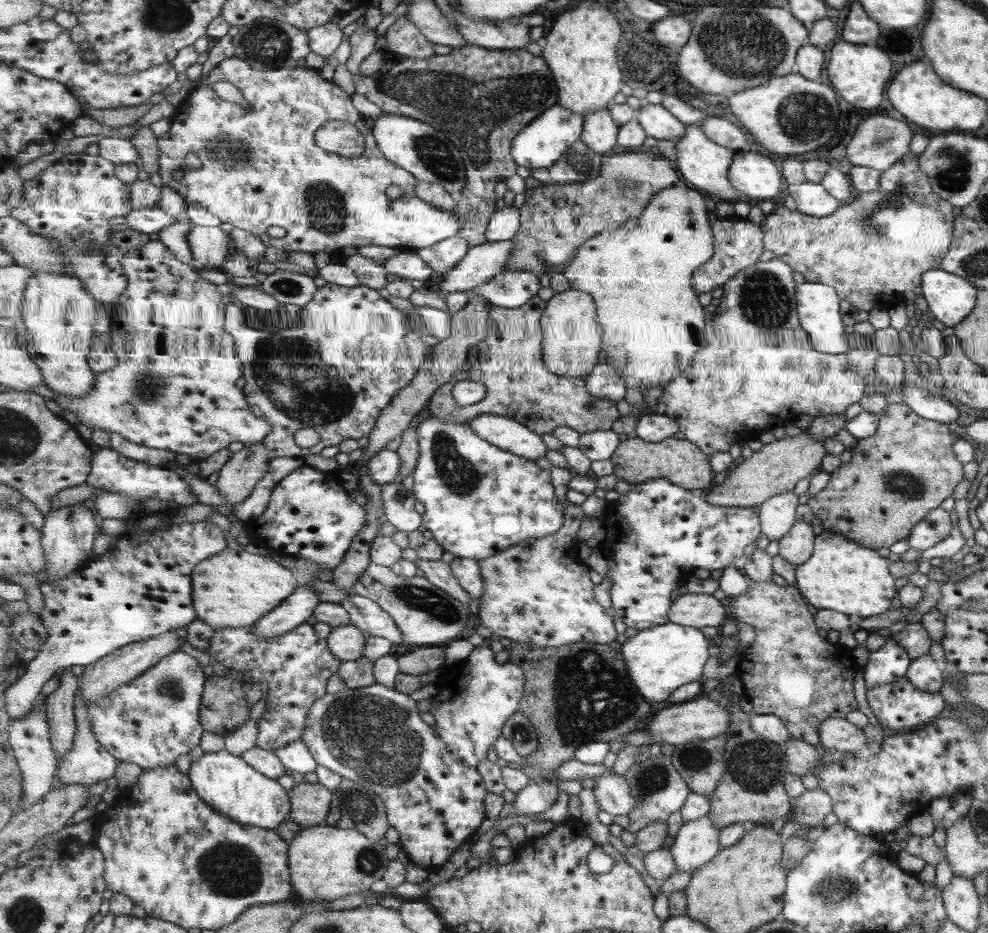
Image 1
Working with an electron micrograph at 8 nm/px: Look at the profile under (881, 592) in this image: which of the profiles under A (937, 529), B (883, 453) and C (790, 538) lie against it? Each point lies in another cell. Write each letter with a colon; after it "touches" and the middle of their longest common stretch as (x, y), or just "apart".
A: apart
B: touches (846, 537)
C: touches (812, 551)

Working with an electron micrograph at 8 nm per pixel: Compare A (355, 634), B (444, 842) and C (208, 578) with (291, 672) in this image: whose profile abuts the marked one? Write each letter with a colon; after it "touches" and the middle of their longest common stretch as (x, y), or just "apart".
A: touches (332, 651)
B: touches (307, 715)
C: touches (233, 627)

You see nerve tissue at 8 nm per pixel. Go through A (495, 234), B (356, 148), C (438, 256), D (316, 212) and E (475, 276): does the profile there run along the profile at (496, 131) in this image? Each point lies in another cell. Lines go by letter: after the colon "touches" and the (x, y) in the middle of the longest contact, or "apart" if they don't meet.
A: touches (490, 221)
B: apart
C: touches (464, 239)
D: touches (461, 221)
E: touches (479, 244)

